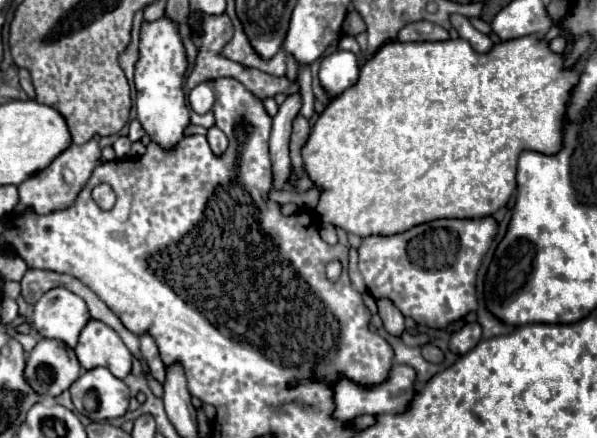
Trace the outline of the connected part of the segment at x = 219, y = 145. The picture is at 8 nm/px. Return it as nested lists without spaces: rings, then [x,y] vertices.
[[[211,127],[209,133],[207,133],[207,141],[209,141],[209,147],[215,155],[223,155],[225,149],[227,149],[227,137],[223,131],[219,131],[217,127]]]

